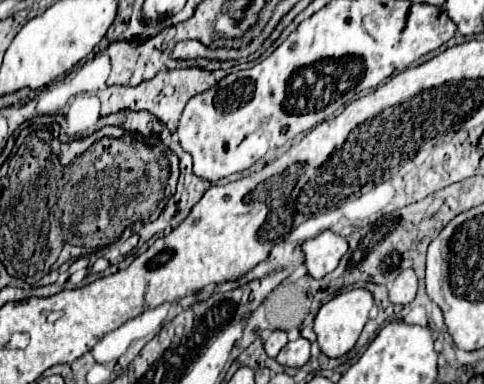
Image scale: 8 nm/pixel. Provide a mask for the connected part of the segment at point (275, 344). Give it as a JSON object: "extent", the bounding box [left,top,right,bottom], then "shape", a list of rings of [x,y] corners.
{"extent":[265,331,287,357],"shape":[[[273,331],[269,339],[265,341],[265,351],[269,357],[277,357],[277,353],[287,345],[287,333],[285,331]]]}

